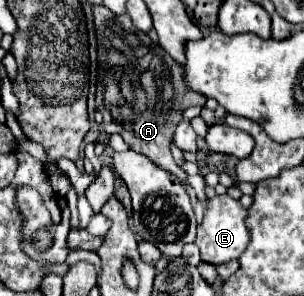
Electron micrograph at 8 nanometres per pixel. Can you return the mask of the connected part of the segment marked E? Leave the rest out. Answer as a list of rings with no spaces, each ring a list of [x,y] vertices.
[[[214,196],[210,200],[210,208],[204,214],[202,224],[198,226],[198,234],[196,234],[196,244],[200,248],[202,260],[210,262],[214,266],[228,262],[228,260],[238,260],[240,254],[246,250],[248,242],[250,242],[250,234],[244,226],[244,216],[246,210],[240,206],[238,200],[232,200],[230,196]]]

